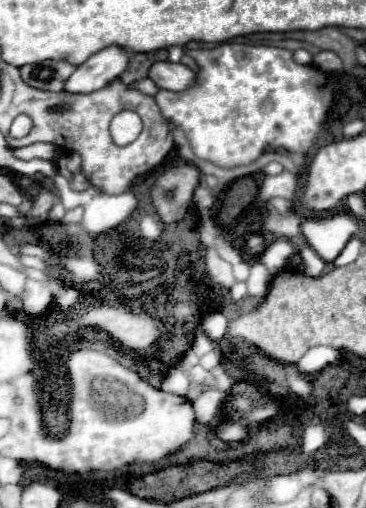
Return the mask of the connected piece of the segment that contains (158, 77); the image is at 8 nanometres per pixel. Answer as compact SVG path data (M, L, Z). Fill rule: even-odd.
M156 62L150 68L150 78L164 90L184 92L196 84L198 74L182 62Z

